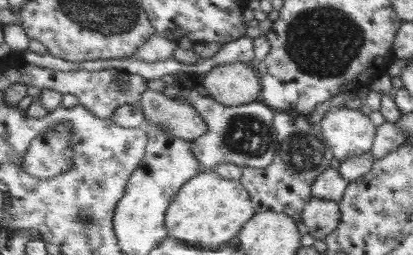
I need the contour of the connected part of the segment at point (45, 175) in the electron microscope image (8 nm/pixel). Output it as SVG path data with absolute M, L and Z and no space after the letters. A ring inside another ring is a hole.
M62 122L40 134L31 143L23 170L38 179L54 179L73 166L73 126Z

